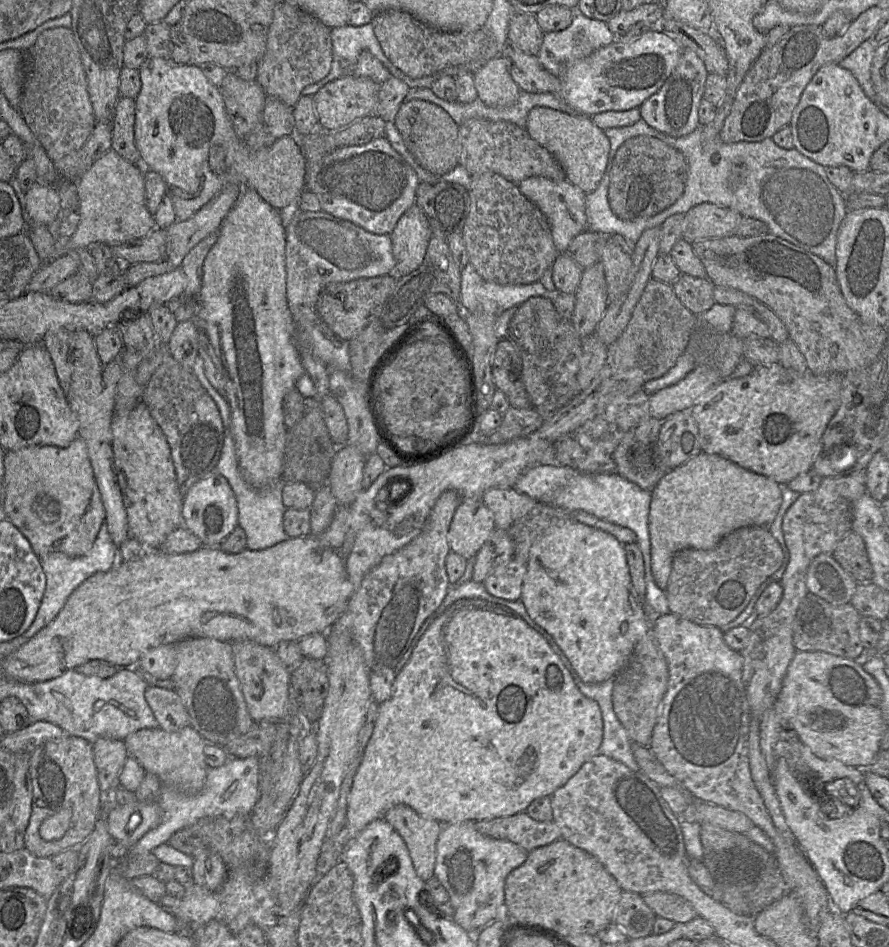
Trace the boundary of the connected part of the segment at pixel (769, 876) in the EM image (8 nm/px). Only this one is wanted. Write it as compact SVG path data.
M702 823L700 824L700 840L703 848L702 861L705 864L706 868L708 869L708 871L710 872L710 874L712 875L712 877L714 878L714 880L717 882L719 886L736 886L741 891L743 897L746 899L746 902L749 905L749 916L757 915L763 909L765 909L773 902L777 901L778 899L780 899L786 893L788 893L787 885L779 870L777 861L773 853L768 853L763 847L750 840L745 833L732 832L710 823Z

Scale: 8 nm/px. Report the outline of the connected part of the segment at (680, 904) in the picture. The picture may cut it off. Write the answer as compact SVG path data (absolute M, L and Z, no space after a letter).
M653 892L641 896L657 917L683 924L698 917L692 905L679 895Z

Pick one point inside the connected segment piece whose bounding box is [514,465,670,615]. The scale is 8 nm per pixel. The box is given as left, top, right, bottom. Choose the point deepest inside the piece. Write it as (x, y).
(611, 498)

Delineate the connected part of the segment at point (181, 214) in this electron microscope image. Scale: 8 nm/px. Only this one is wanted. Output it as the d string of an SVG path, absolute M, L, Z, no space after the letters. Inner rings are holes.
M148 56L139 68L141 79L141 90L135 99L135 125L134 141L140 155L140 160L149 170L153 170L161 175L167 186L167 195L169 196L177 221L185 221L191 218L197 211L206 205L227 182L235 182L241 185L242 190L250 188L255 190L267 203L277 210L281 210L291 204L298 204L299 196L306 189L306 159L300 148L300 138L294 135L284 136L276 140L271 146L258 150L250 150L244 141L236 135L232 123L225 110L224 101L219 87L214 86L201 70L201 67L193 64L177 64L172 61ZM212 146L221 146L225 152L226 171L223 174L213 172L208 163L209 150Z

